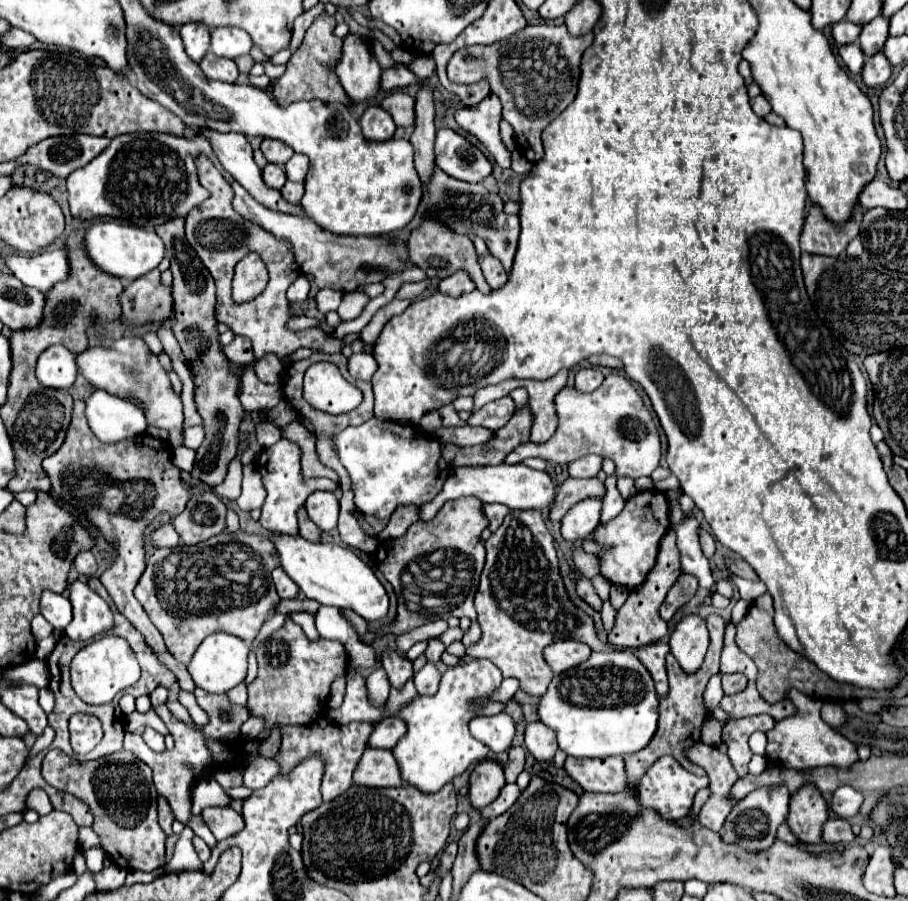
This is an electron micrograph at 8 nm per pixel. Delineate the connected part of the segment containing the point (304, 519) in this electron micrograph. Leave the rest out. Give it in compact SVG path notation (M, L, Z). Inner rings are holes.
M299 508L297 518L299 518L299 536L303 536L305 540L311 540L311 542L317 542L321 530L319 530L311 520L309 520L305 508Z

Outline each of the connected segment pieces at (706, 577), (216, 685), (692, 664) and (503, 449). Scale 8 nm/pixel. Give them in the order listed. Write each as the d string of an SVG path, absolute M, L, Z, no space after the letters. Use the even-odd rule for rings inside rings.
M687 516L685 520L673 526L673 532L677 534L677 548L681 552L683 572L691 572L693 576L697 576L701 588L713 590L715 580L699 544L699 520L695 520L693 516Z
M215 632L215 634L209 634L201 642L201 646L193 654L187 670L199 688L213 692L213 694L225 694L245 680L245 676L247 676L247 652L249 652L249 646L241 638L227 634L227 632Z
M697 614L685 616L673 630L671 640L671 654L677 658L681 668L687 674L695 674L705 658L707 646L709 646L709 634L705 620Z
M525 406L519 410L491 440L471 448L455 448L453 444L441 444L441 456L451 466L473 466L473 464L501 464L509 452L519 444L529 442L531 412Z

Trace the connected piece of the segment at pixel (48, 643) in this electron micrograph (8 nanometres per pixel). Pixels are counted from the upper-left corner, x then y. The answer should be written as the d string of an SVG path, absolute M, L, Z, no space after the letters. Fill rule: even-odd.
M53 636L39 640L39 646L37 646L37 658L47 660L47 656L51 654L51 650L53 650L53 648L55 648L55 640L53 640Z

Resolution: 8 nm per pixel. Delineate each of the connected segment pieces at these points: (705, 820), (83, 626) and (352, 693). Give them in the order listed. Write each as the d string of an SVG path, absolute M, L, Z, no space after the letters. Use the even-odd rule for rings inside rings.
M695 742L691 748L685 750L685 756L689 762L699 764L701 768L707 770L711 796L699 812L699 822L709 830L719 832L723 828L725 818L735 806L735 800L731 798L731 786L739 780L739 776L729 756L721 752L717 746Z
M73 582L69 600L73 604L73 620L65 628L65 636L75 642L87 642L113 628L113 614L85 582Z
M351 670L343 704L339 708L329 708L327 714L333 722L347 724L353 720L379 720L383 714L383 708L373 708L369 704L365 680L359 676L359 672Z

